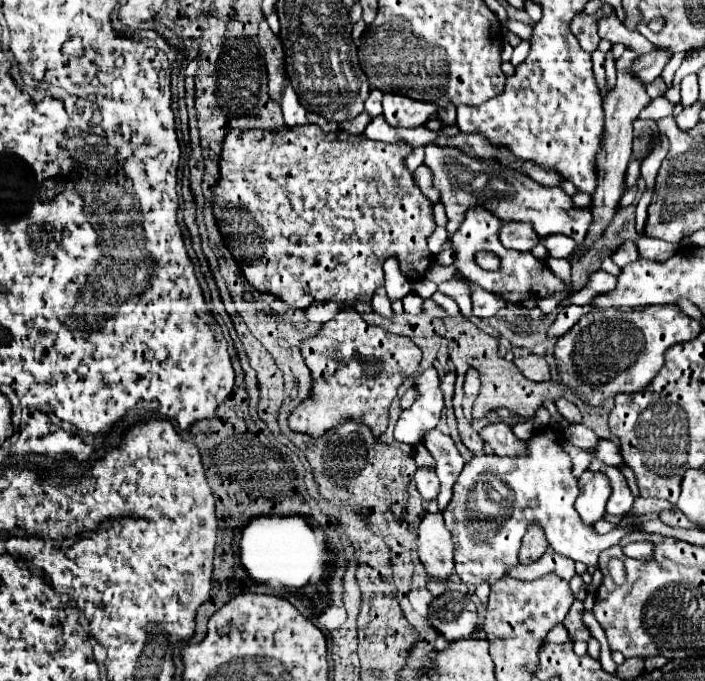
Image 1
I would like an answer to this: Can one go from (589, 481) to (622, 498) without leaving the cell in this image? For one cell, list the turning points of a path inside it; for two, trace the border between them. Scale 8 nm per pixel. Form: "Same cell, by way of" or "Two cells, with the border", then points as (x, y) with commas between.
Two cells, with the border (589, 469), (605, 472), (609, 476), (609, 481), (611, 481), (612, 495), (610, 496), (610, 499), (608, 500), (606, 506), (606, 514)

